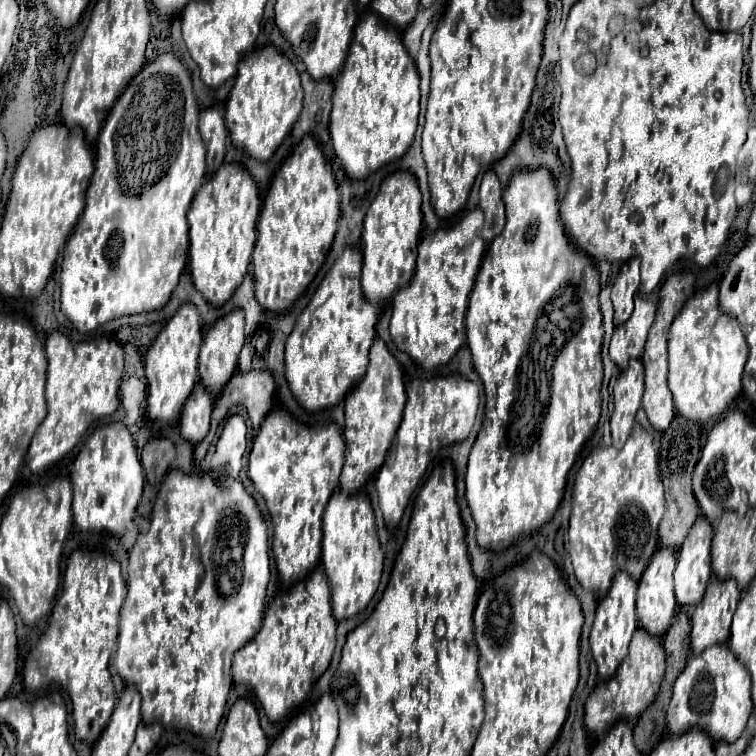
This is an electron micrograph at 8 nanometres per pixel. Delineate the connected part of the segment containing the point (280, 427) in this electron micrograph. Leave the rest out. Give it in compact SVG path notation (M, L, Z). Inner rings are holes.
M274 409L266 415L254 439L248 457L248 477L272 515L272 551L280 579L286 587L296 583L296 579L304 579L304 575L312 571L312 565L318 567L320 563L322 511L332 491L338 489L342 463L344 437L336 423L310 427L298 423L288 411Z

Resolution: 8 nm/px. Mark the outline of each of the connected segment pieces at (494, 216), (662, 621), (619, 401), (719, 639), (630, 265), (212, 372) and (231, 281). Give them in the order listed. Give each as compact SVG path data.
M488 169L480 183L480 207L484 211L482 237L490 243L504 229L504 203L502 185L492 169Z
M660 547L652 555L652 559L638 583L638 597L636 597L638 623L646 631L652 631L652 635L664 635L664 631L668 629L668 623L672 623L672 615L676 613L676 607L678 607L676 597L674 597L674 581L672 581L674 567L676 567L674 551L668 547Z
M630 359L628 367L620 373L614 385L614 413L610 417L610 427L612 427L612 445L616 449L624 447L630 435L636 411L642 401L642 391L644 391L642 361Z
M712 575L702 601L692 611L692 653L700 655L712 643L726 643L730 637L730 623L740 599L740 589L734 579L720 581Z
M632 257L622 265L618 279L612 287L612 303L616 309L614 323L616 325L628 321L628 317L632 315L632 311L634 311L632 297L634 297L638 285L640 285L640 259Z
M234 309L228 315L220 317L204 335L204 345L200 349L200 363L198 363L198 373L200 373L200 383L212 393L218 395L222 387L228 383L232 373L238 369L238 355L244 343L244 311Z
M224 163L216 175L210 175L206 183L202 183L200 191L192 199L188 209L190 275L194 285L200 287L204 299L214 307L220 307L230 299L232 291L236 291L248 271L256 241L258 213L258 187L248 169L240 163Z

